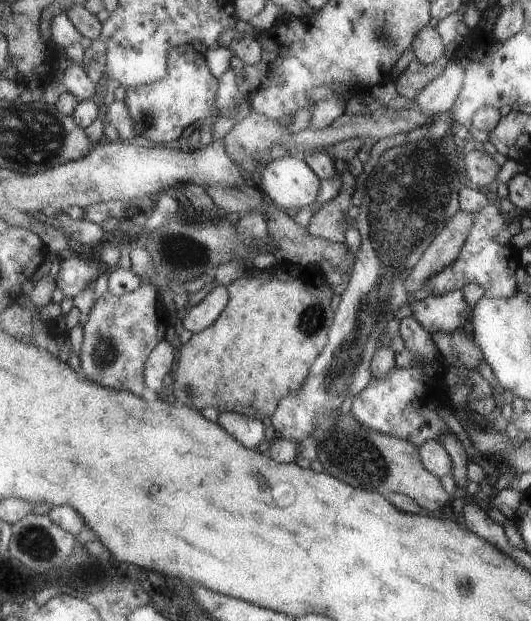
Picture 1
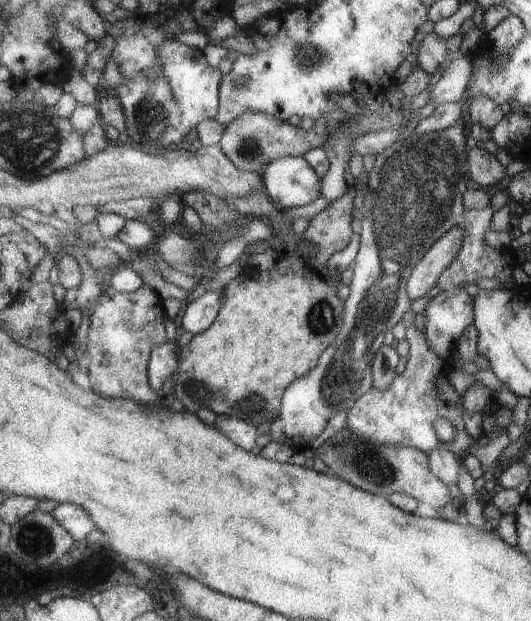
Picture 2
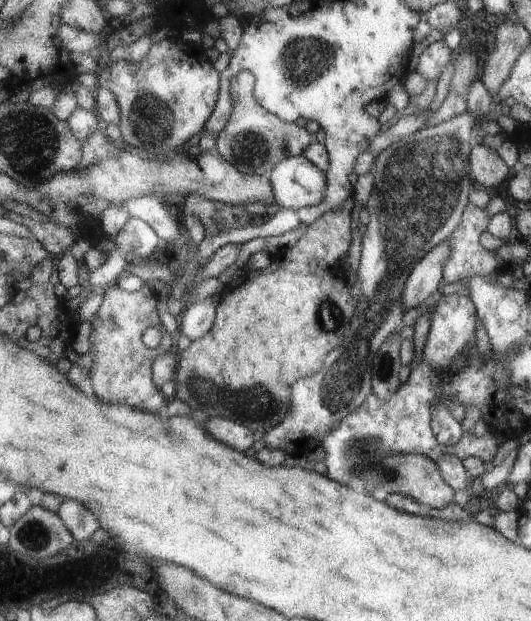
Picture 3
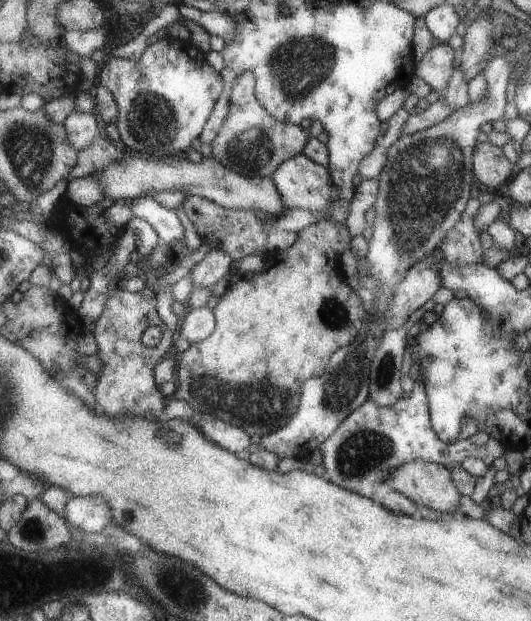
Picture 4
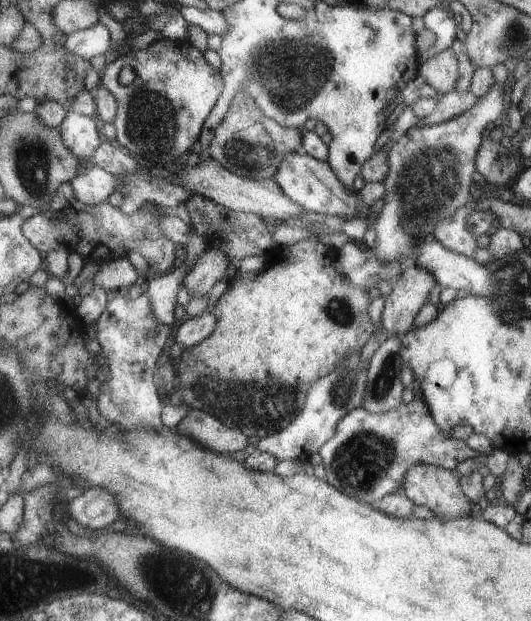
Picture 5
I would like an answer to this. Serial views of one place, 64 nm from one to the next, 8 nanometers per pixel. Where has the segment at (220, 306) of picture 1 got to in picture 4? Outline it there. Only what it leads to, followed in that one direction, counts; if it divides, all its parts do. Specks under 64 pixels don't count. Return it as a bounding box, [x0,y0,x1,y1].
[179,302,215,344]

